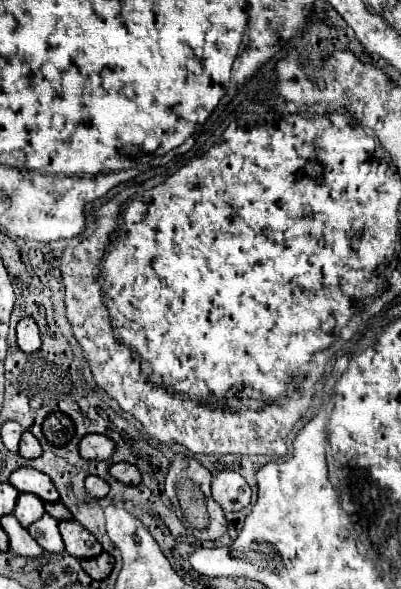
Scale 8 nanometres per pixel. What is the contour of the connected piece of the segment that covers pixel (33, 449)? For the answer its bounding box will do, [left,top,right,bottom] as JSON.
[19,432,41,458]

